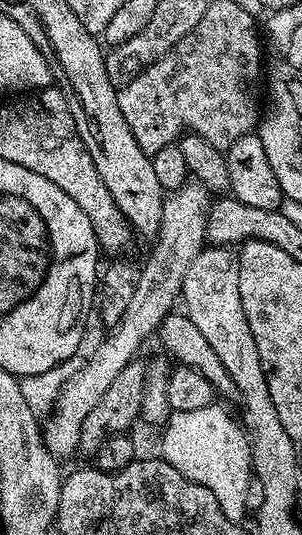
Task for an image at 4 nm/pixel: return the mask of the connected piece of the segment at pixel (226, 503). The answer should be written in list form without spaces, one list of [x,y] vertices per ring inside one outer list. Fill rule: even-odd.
[[[219,404],[198,408],[195,412],[169,413],[162,427],[164,451],[162,457],[182,476],[210,488],[220,502],[224,514],[240,516],[248,502],[250,479],[250,447],[247,433],[239,421],[224,414]]]

